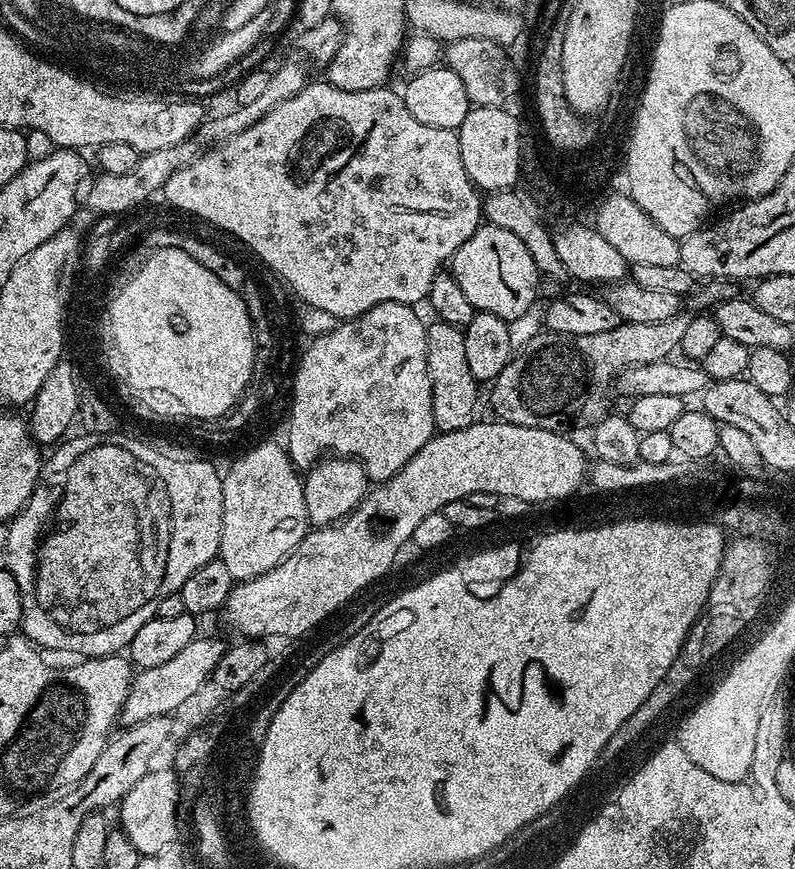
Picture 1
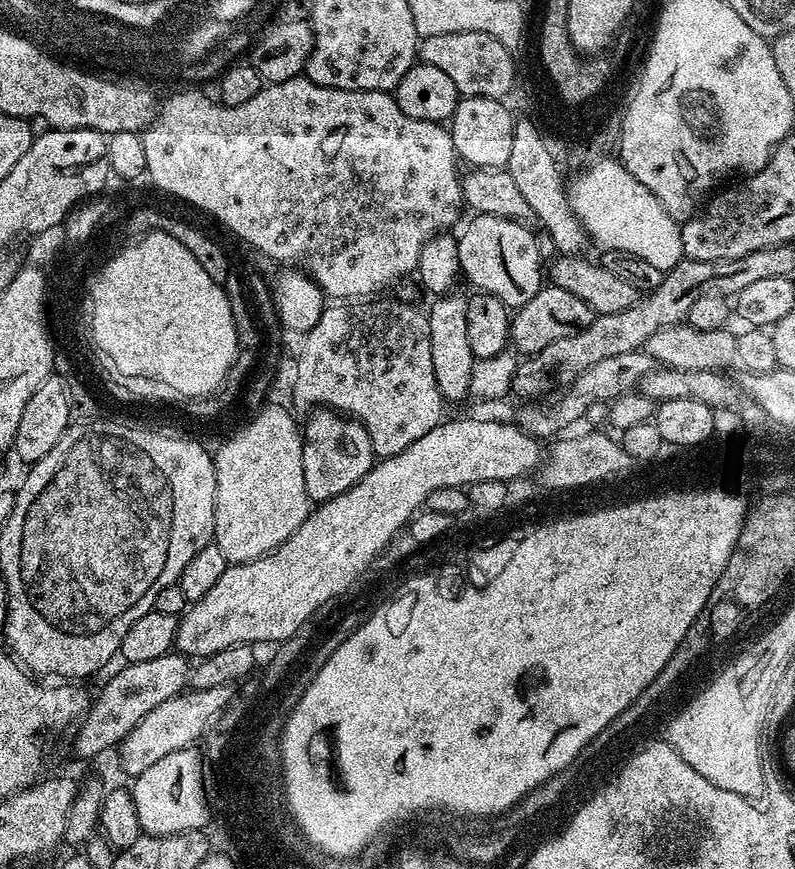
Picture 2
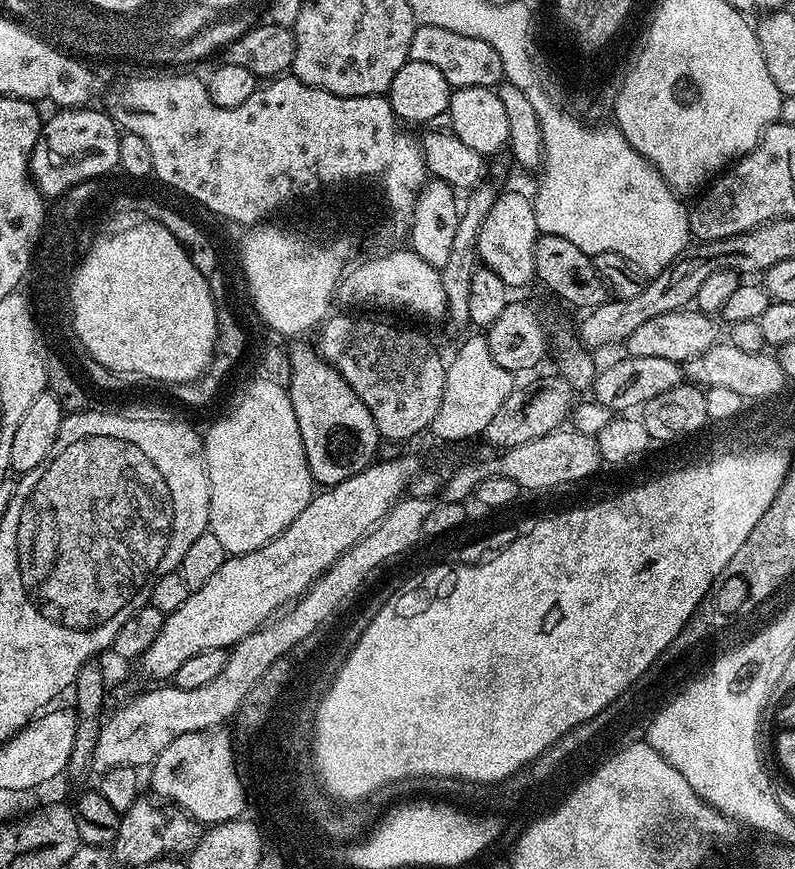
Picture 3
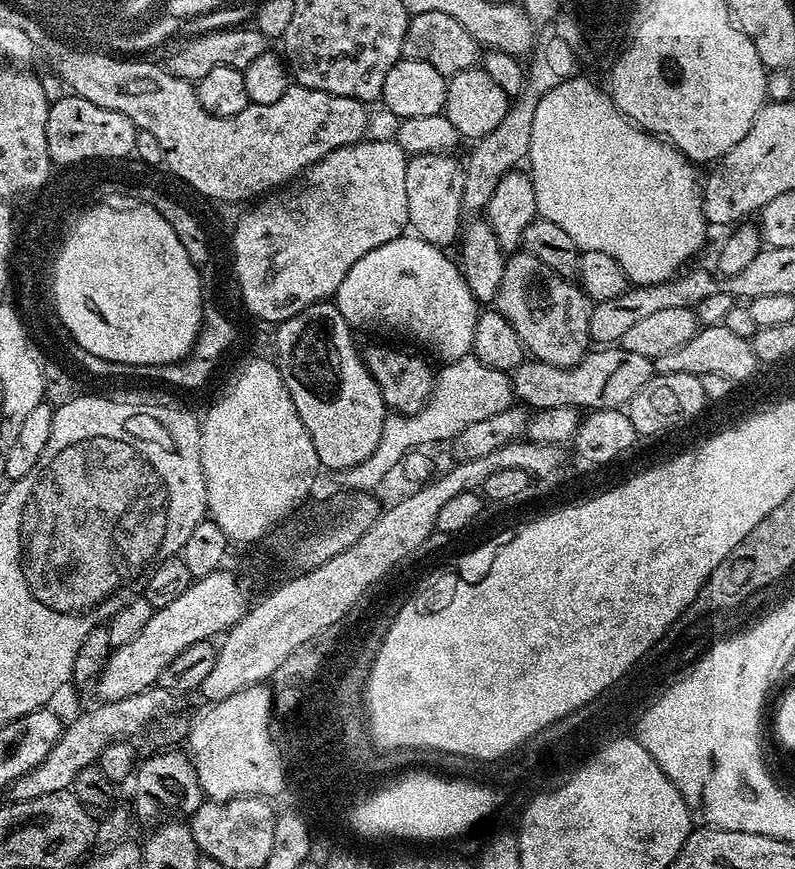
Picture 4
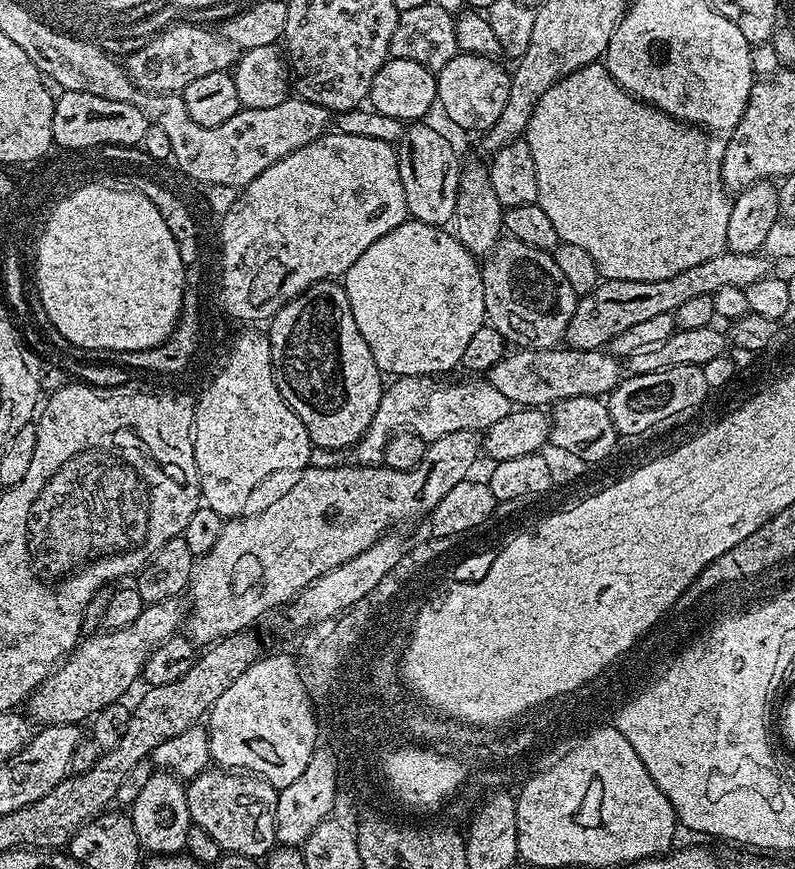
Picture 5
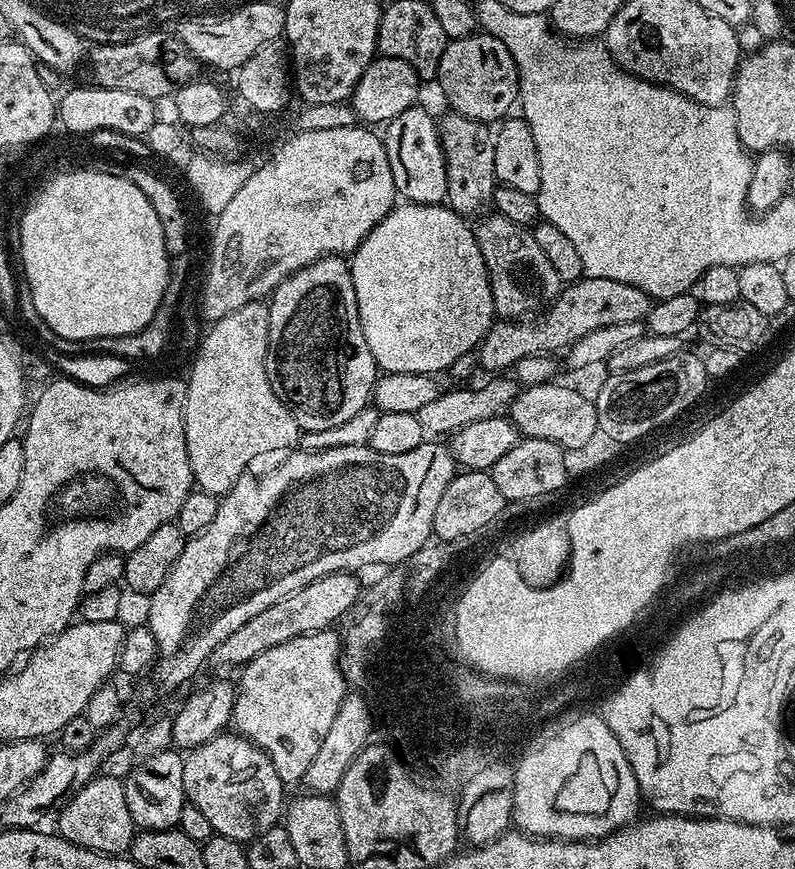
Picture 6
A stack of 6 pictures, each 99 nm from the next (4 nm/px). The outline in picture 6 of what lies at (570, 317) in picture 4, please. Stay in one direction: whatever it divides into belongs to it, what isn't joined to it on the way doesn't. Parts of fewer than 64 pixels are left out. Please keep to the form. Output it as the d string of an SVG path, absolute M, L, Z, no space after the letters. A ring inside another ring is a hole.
M488 215L475 221L474 231L490 282L493 313L505 320L535 317L555 303L562 281L538 242L534 242L531 230L518 222L510 222L510 218Z

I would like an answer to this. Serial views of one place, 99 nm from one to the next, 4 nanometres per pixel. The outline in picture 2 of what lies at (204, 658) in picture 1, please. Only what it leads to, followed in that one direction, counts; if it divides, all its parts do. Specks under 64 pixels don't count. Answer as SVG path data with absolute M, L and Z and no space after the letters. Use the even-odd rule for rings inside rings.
M175 651L166 653L162 658L153 658L147 662L125 663L104 684L100 693L95 693L79 725L76 736L76 748L84 756L100 756L107 748L115 749L162 702L170 702L170 698L179 696L185 691L190 680L190 660L187 656Z

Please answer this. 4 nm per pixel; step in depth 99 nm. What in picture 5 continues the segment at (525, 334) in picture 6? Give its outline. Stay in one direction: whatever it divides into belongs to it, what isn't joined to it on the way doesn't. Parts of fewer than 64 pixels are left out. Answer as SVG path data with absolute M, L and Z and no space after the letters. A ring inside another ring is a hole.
M725 250L706 262L698 262L698 266L690 266L690 270L682 270L682 274L674 274L674 278L658 278L654 282L634 282L633 280L604 280L596 285L590 294L579 297L574 310L574 318L570 318L570 326L566 330L564 340L567 347L576 348L578 351L594 351L596 349L607 349L608 343L618 334L630 330L630 326L642 321L654 318L657 314L674 314L678 306L682 306L689 298L702 298L713 296L722 286L738 286L745 288L750 282L758 282L758 278L769 275L769 257L763 254L751 252L750 254L738 254Z

